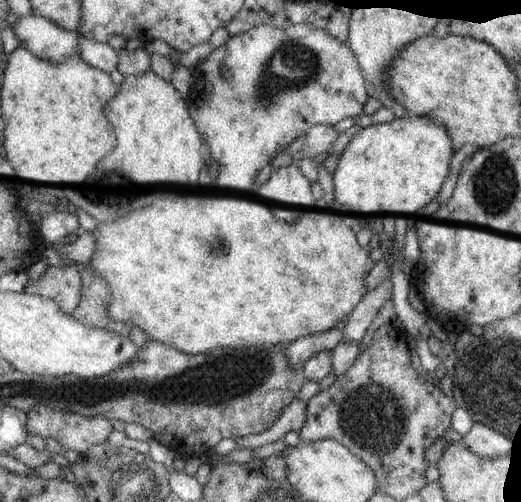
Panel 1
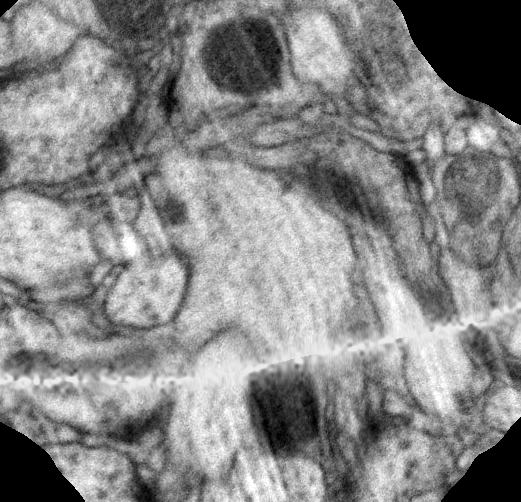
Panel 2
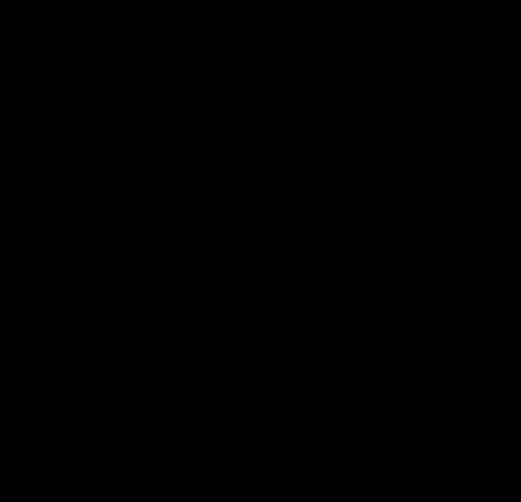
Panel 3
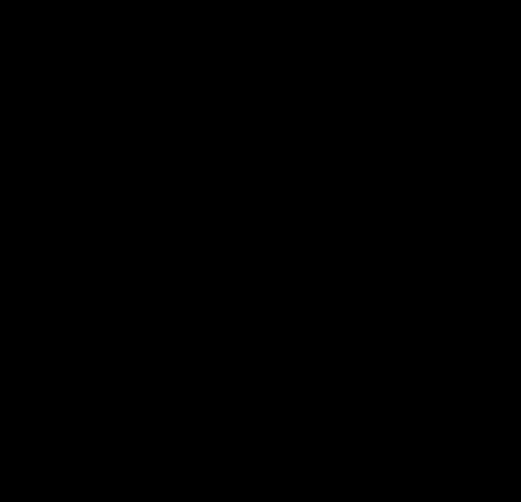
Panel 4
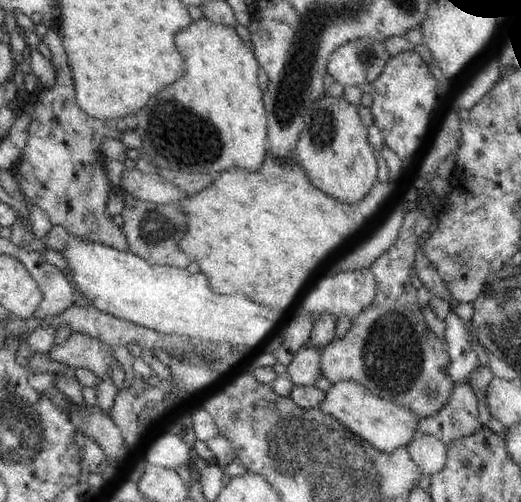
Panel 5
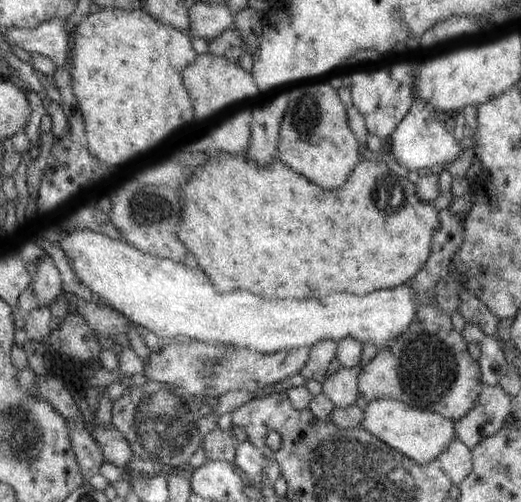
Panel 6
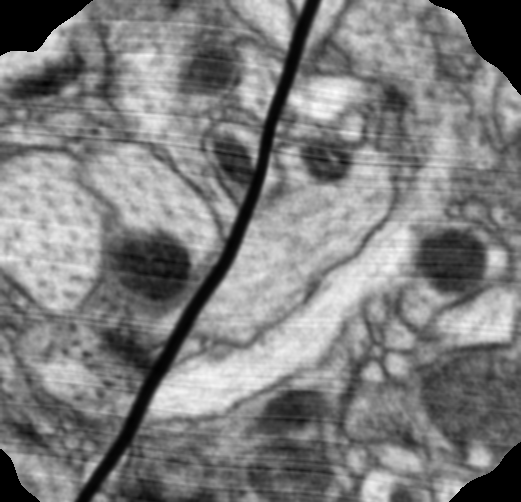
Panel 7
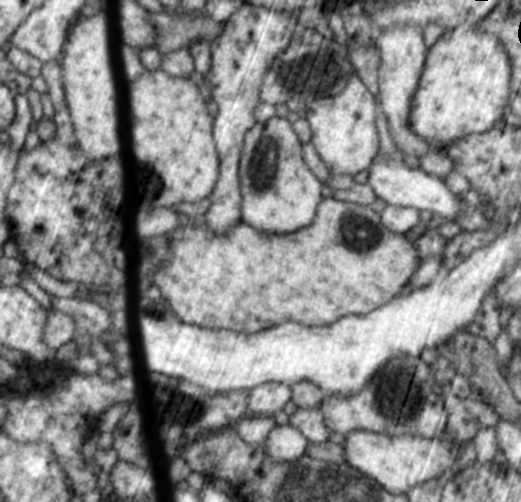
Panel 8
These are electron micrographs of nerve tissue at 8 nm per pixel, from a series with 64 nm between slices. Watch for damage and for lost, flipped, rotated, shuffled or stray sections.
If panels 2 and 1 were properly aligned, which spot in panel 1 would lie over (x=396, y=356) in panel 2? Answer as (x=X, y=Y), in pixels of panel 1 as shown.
(x=71, y=303)

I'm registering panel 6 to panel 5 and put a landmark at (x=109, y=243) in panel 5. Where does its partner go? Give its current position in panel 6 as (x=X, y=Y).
(x=95, y=226)

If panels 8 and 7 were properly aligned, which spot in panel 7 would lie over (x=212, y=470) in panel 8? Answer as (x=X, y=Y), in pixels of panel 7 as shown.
(x=379, y=432)

